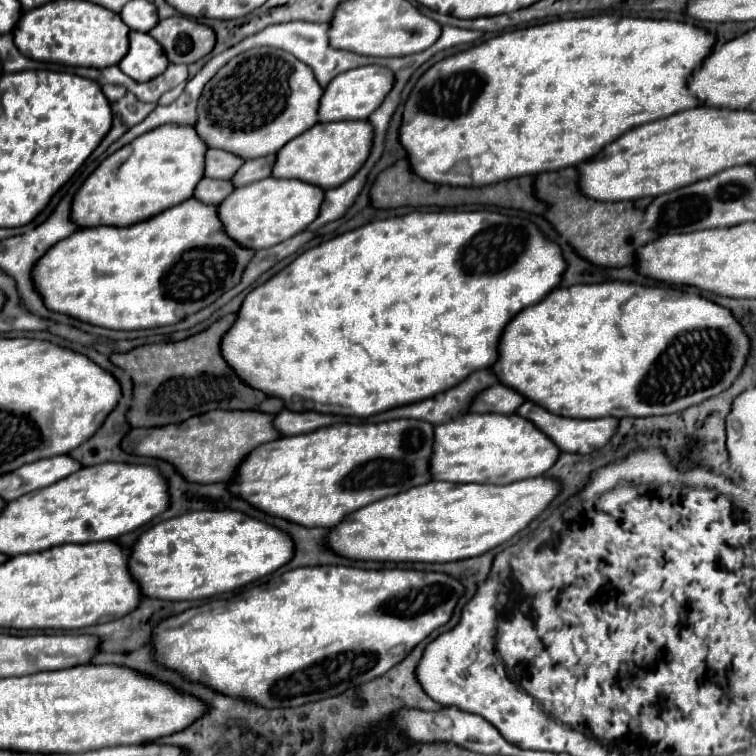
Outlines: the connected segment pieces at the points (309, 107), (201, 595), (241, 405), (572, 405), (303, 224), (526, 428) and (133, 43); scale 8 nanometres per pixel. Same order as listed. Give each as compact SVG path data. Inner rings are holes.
M276 47L250 49L228 61L216 73L216 77L208 81L196 107L198 119L194 127L200 139L210 149L224 149L232 155L242 157L244 161L266 157L268 153L278 153L290 139L302 135L304 131L308 131L312 125L318 123L318 103L322 93L324 89L314 79L312 69L302 61L298 61L296 57L292 57L290 53L284 53Z
M192 511L174 519L160 521L144 531L130 547L128 569L132 579L138 583L142 597L162 601L196 601L244 587L264 575L274 573L290 559L292 539L272 525L244 517L238 511Z
M226 315L220 321L212 323L206 331L200 331L184 341L176 343L154 343L154 345L140 345L128 353L112 353L110 361L126 371L134 383L134 395L132 405L126 415L126 421L130 427L162 427L170 423L180 423L184 419L190 419L194 415L202 415L212 409L254 409L260 405L266 395L262 391L256 391L240 381L240 377L226 365L226 361L220 355L220 339L222 335L232 327L236 315Z
M608 281L600 285L574 285L568 289L554 289L540 303L520 311L514 317L514 321L508 323L504 329L504 337L500 339L500 357L492 365L492 369L496 369L496 375L500 377L502 385L512 385L512 389L516 389L516 393L520 393L524 399L540 405L542 409L552 411L554 415L572 417L572 419L598 419L598 417L622 419L622 417L650 417L650 415L678 413L726 391L740 375L748 353L750 353L750 339L744 335L740 323L734 319L734 315L728 309L682 289L644 287L636 283Z
M266 177L254 185L236 189L232 197L226 197L220 207L220 221L224 221L224 233L232 237L238 245L248 245L248 249L268 249L296 233L302 233L320 211L324 191L316 185L296 181L296 179L274 179Z
M466 413L456 421L434 427L432 477L450 483L516 483L546 473L560 449L530 421L518 415Z
M130 31L130 49L118 67L134 81L150 81L164 73L168 63L170 61L164 57L164 49L160 49L158 41L148 33Z

